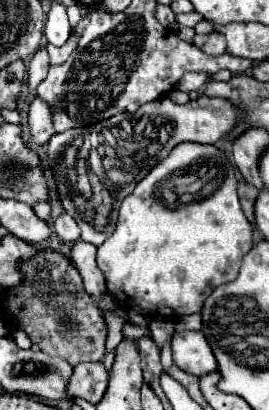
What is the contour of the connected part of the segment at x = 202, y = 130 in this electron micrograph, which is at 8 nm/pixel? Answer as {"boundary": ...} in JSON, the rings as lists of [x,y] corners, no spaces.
{"boundary":[[[200,96],[194,102],[188,104],[174,104],[172,100],[154,100],[142,105],[134,114],[136,119],[148,116],[154,118],[158,124],[158,132],[166,132],[168,138],[158,138],[158,142],[166,142],[166,144],[158,144],[158,148],[162,148],[156,153],[157,160],[166,158],[171,150],[180,144],[180,142],[200,142],[200,144],[214,144],[218,142],[226,132],[232,130],[232,126],[236,124],[238,112],[236,108],[224,100],[224,98],[208,98],[208,96]]]}

